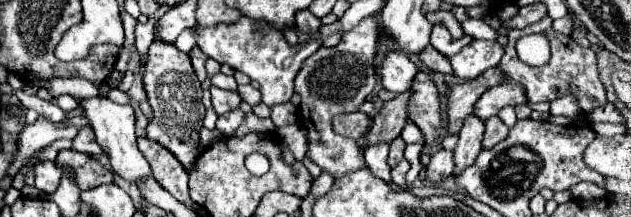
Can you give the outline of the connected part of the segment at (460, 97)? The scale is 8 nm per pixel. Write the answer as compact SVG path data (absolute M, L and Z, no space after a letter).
M499 67L487 69L479 77L471 81L463 81L455 85L447 99L447 131L451 135L457 135L461 129L461 121L473 113L473 107L477 99L491 87L499 85L503 81L503 73L499 73Z

